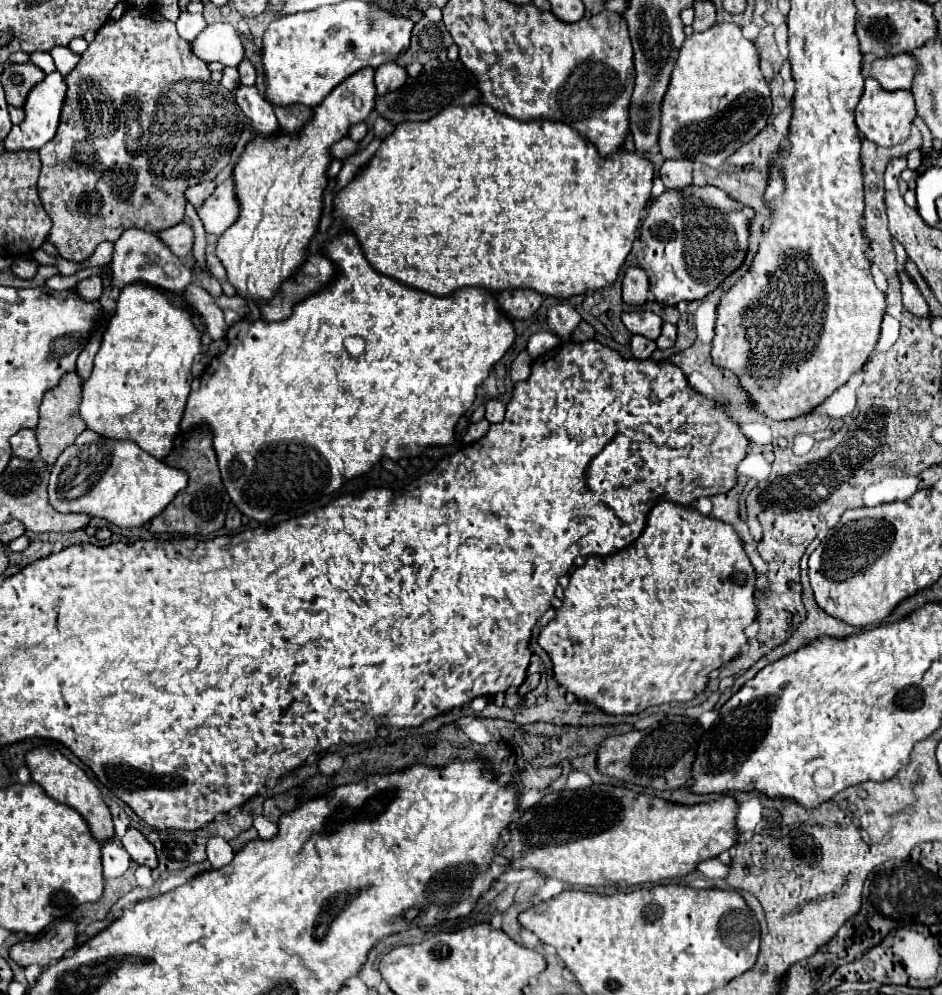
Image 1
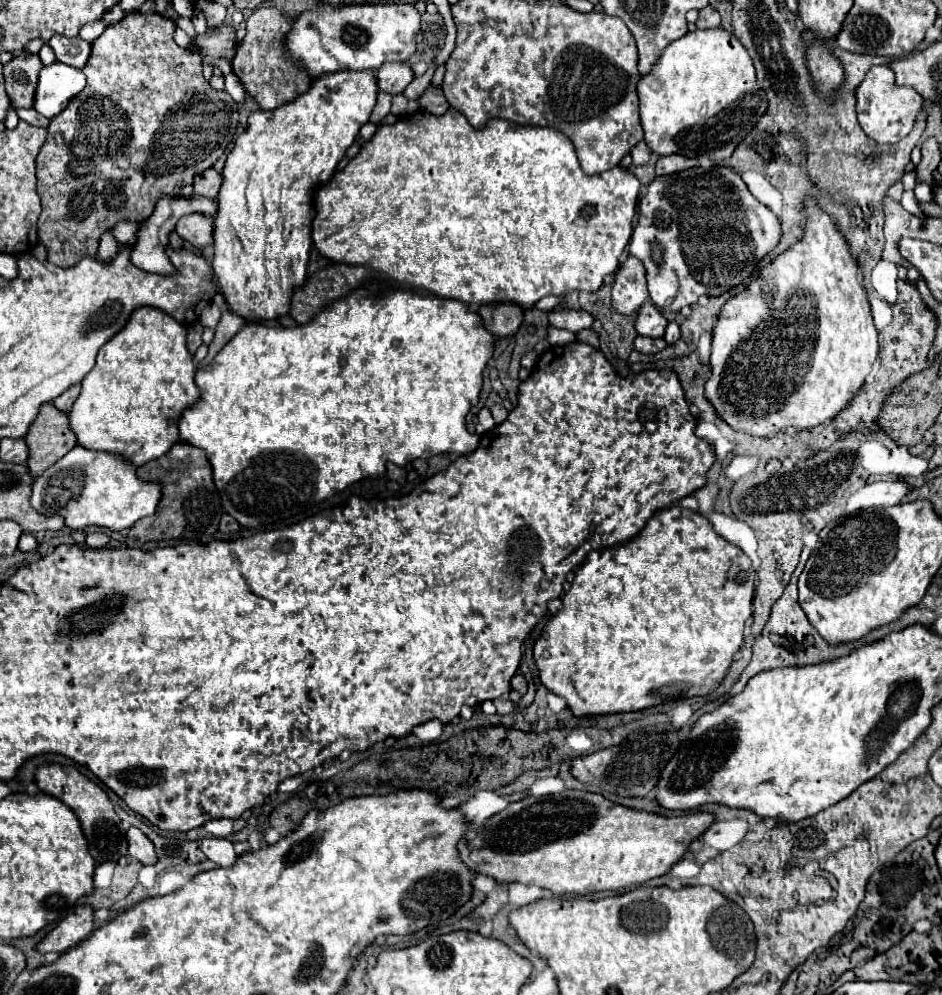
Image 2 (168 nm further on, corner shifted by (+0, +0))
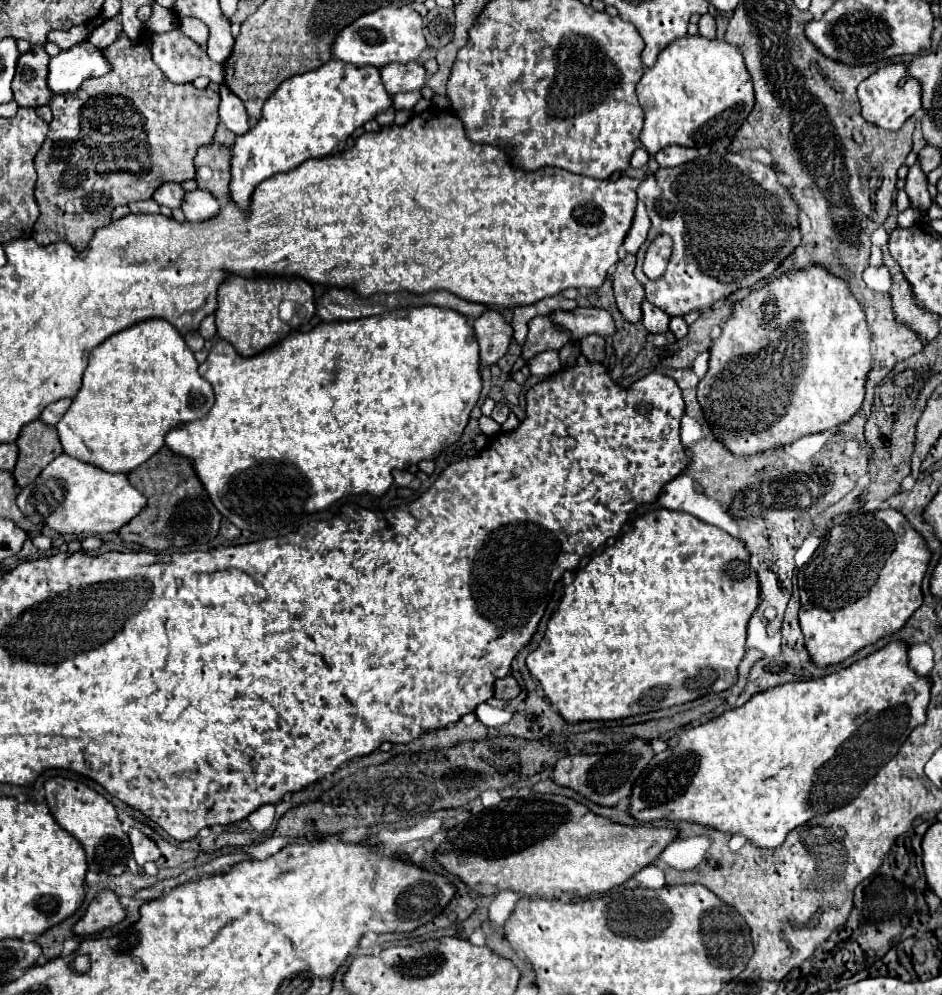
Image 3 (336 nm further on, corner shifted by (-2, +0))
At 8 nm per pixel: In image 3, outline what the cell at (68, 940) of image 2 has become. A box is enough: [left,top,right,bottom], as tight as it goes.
[74,892,124,936]

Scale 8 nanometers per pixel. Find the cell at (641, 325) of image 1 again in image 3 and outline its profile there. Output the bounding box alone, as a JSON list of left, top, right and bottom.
[642,300,670,334]

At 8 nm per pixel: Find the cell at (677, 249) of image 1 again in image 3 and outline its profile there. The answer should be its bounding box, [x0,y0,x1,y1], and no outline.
[634,154,800,316]

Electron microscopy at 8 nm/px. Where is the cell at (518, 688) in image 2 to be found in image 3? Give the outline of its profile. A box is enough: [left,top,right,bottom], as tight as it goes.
[494,674,520,700]

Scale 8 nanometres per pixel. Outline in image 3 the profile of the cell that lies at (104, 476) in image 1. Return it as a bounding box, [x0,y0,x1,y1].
[16,454,144,534]

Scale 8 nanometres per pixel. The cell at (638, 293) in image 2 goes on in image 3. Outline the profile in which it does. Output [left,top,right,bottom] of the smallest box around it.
[612,254,644,322]

